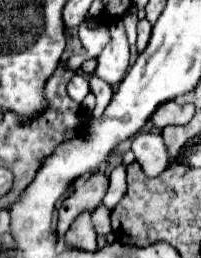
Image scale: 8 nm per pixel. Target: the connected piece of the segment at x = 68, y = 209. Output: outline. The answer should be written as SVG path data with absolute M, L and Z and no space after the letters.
M97 172L95 176L89 176L89 180L77 184L75 194L67 198L59 208L59 222L57 222L59 240L63 240L65 232L69 230L69 224L77 216L81 216L81 212L93 212L101 204L103 196L107 194L107 188L109 188L109 180L103 172Z

